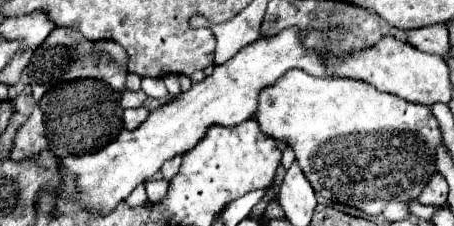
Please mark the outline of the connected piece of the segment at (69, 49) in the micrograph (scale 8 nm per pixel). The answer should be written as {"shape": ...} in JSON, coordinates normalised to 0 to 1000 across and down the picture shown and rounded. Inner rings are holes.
{"shape":[[[121,119],[112,137],[112,164],[77,217],[68,270],[64,270],[64,341],[68,341],[68,403],[73,429],[86,447],[121,367],[134,358],[161,358],[161,350],[192,350],[209,341],[231,367],[240,367],[249,394],[271,403],[275,394],[275,341],[280,341],[280,235],[271,208],[262,208],[253,181],[196,181],[174,137],[161,137],[152,119]]]}

